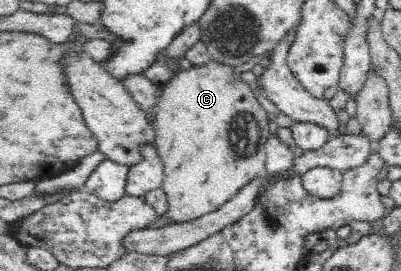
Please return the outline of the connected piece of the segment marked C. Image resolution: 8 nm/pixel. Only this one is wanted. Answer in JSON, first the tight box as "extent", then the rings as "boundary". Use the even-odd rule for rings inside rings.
{"extent":[155,60,272,223],"boundary":[[[210,60],[203,66],[180,70],[161,86],[155,106],[156,148],[164,164],[163,192],[169,201],[167,216],[175,223],[185,222],[215,212],[253,179],[264,175],[266,146],[272,116],[253,93],[253,86],[236,74],[235,66]]]}

